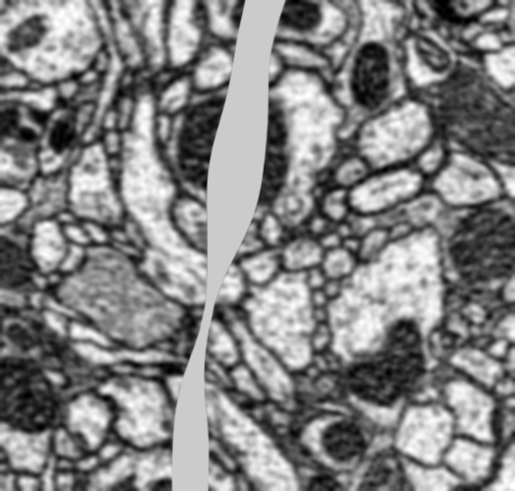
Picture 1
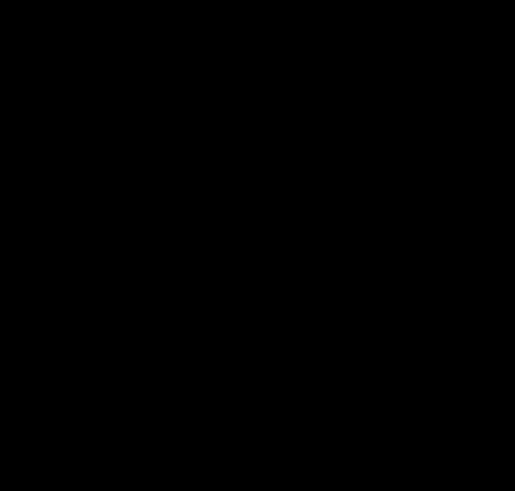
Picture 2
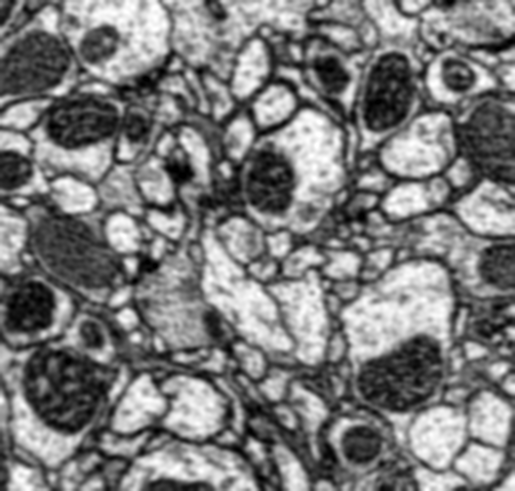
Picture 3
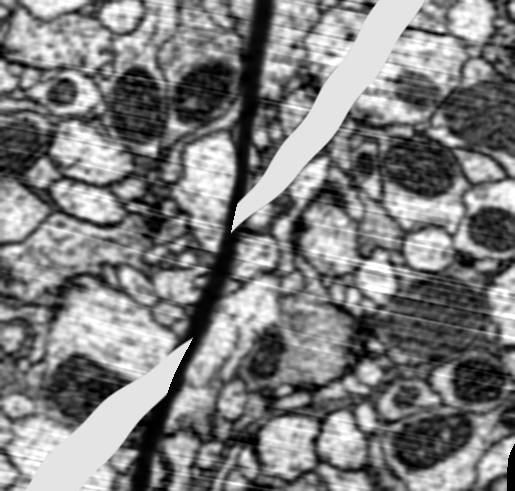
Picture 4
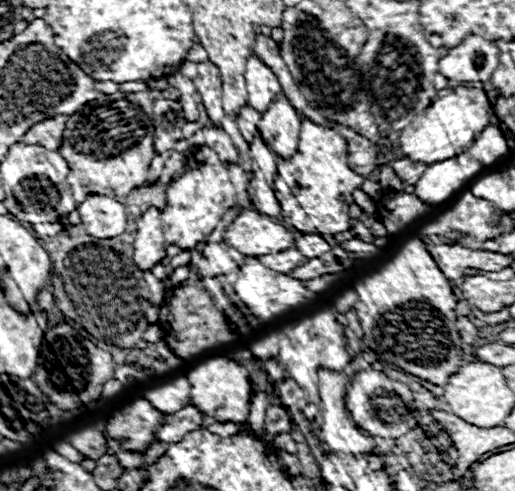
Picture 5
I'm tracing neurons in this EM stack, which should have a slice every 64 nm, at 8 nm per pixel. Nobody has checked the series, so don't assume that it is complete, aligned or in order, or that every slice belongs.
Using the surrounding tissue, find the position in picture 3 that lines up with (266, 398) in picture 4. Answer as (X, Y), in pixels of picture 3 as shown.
(218, 363)

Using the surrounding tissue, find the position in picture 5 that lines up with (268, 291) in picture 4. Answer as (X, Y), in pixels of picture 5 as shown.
(242, 268)

